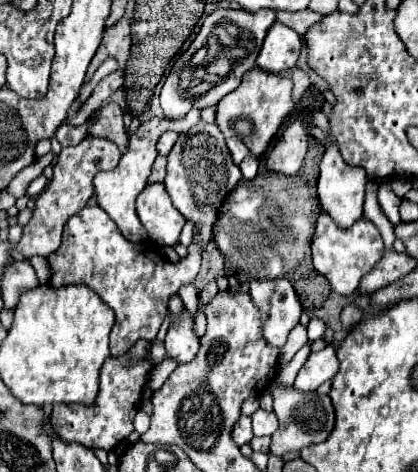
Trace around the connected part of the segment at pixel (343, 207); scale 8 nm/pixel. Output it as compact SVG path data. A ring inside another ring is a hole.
M322 110L311 112L309 120L320 120L311 123L320 127L325 132L325 144L327 144L325 156L321 160L321 174L319 174L319 180L317 180L317 192L319 192L321 208L323 208L323 212L327 212L337 222L337 226L349 228L355 220L359 220L363 216L363 198L365 198L365 186L367 186L369 178L367 178L365 170L361 170L359 166L345 164L345 160L341 158L341 152L337 148L337 142L329 134L329 128L327 128L329 122L327 122L328 119Z

